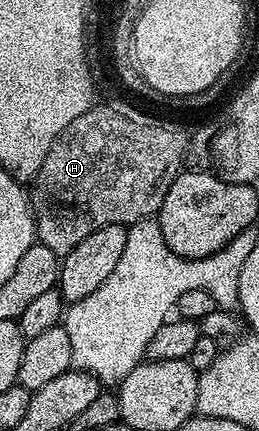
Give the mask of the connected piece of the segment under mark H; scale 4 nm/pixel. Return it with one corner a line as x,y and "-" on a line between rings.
123,101
117,102
116,105
99,104
92,104
91,109
85,111
85,115
73,119
73,123
69,123
67,130
55,140
49,155
45,155
45,163
41,167
41,171
33,179
35,190
32,188
29,193
31,214
35,216
35,236
38,244
49,247
49,251
53,251
57,255
66,255
69,251
73,251
73,247
77,247
77,243
81,243
81,239
85,239
85,235
89,235
94,229
100,229
106,225
126,225
130,227
137,221
154,218
159,212
169,187
178,179
185,165
188,134
183,133
181,126
174,125
171,121
162,121
159,117
150,117
149,114
142,113
141,110
134,109
133,106
126,105

